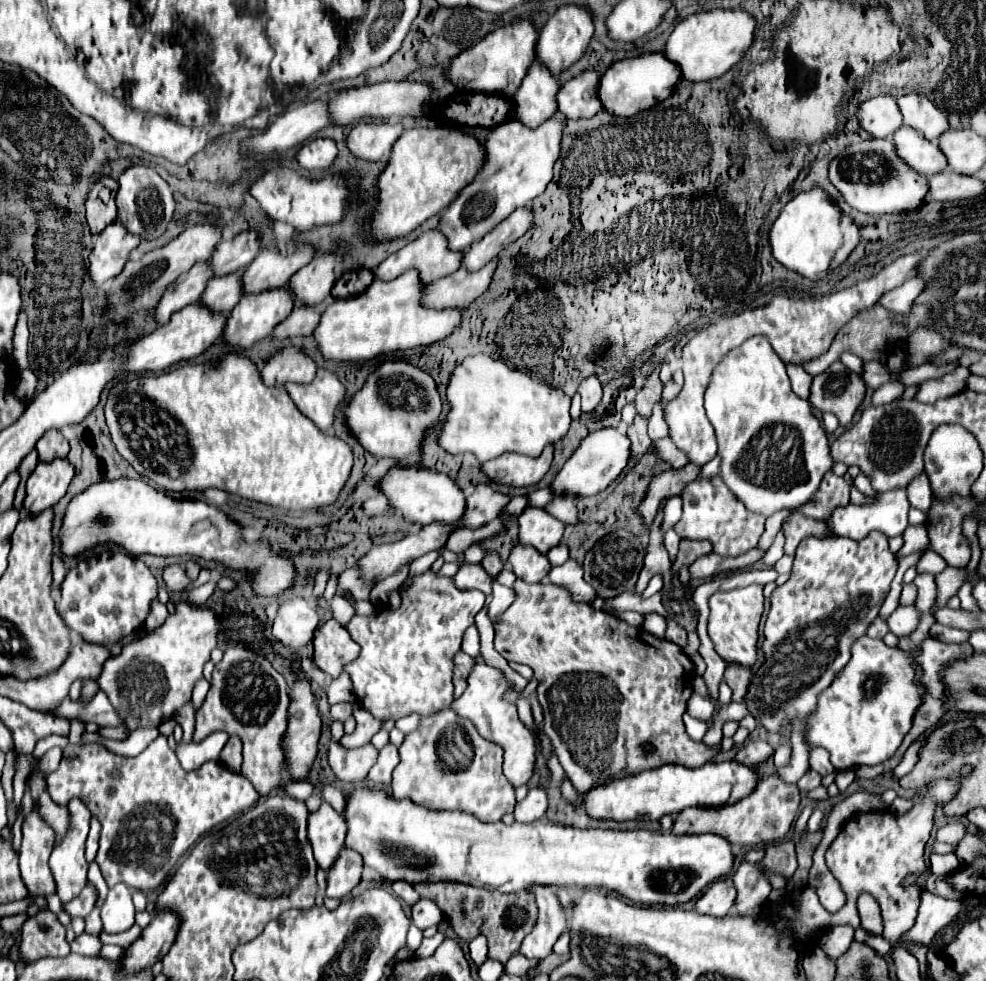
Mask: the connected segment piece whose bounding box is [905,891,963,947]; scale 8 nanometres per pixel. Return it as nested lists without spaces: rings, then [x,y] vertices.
[[[921,891],[917,919],[915,919],[913,929],[905,933],[905,943],[929,947],[935,933],[939,933],[961,909],[963,909],[963,905],[959,901],[943,899],[929,891]]]

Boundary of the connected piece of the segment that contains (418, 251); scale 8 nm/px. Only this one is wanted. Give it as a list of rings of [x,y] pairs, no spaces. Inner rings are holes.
[[[427,231],[421,237],[417,237],[415,241],[407,243],[401,251],[389,255],[377,269],[377,277],[383,281],[391,281],[395,277],[399,277],[401,273],[405,273],[407,269],[419,269],[421,273],[421,281],[423,283],[433,283],[437,279],[443,279],[447,275],[451,275],[453,271],[457,271],[461,267],[461,259],[463,259],[463,251],[449,251],[447,243],[445,243],[445,235],[441,235],[441,231]]]

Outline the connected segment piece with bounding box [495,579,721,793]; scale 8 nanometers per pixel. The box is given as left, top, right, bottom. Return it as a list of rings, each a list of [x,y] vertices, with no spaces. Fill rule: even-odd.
[[[517,579],[513,591],[517,599],[495,621],[495,651],[507,661],[523,663],[533,669],[539,681],[537,699],[545,715],[543,731],[553,741],[559,763],[577,791],[587,793],[591,787],[667,763],[701,767],[721,753],[721,745],[709,747],[691,741],[685,733],[681,715],[685,713],[693,691],[695,667],[681,647],[669,643],[667,639],[655,639],[643,627],[633,627],[619,617],[593,609],[589,603],[573,603],[569,593],[557,585],[529,585]],[[645,727],[649,727],[649,747],[643,751],[643,745],[639,749],[637,739]]]

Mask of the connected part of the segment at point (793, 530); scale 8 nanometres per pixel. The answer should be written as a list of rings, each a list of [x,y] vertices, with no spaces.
[[[791,513],[789,517],[785,517],[783,523],[783,533],[785,533],[785,553],[787,555],[795,555],[795,549],[799,545],[801,539],[805,537],[825,537],[825,523],[817,521],[817,519],[809,519],[807,515],[801,513]]]

